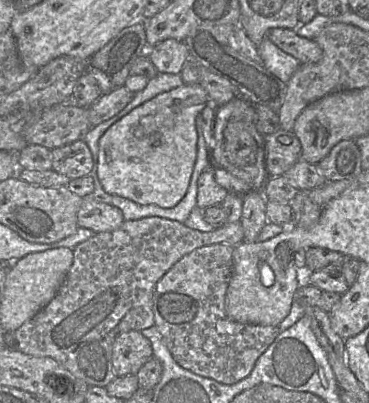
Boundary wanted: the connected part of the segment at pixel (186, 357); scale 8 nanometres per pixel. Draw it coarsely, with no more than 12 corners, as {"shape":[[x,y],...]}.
{"shape":[[233,249],[193,250],[157,282],[154,325],[177,363],[247,377],[278,326],[225,298]]}

